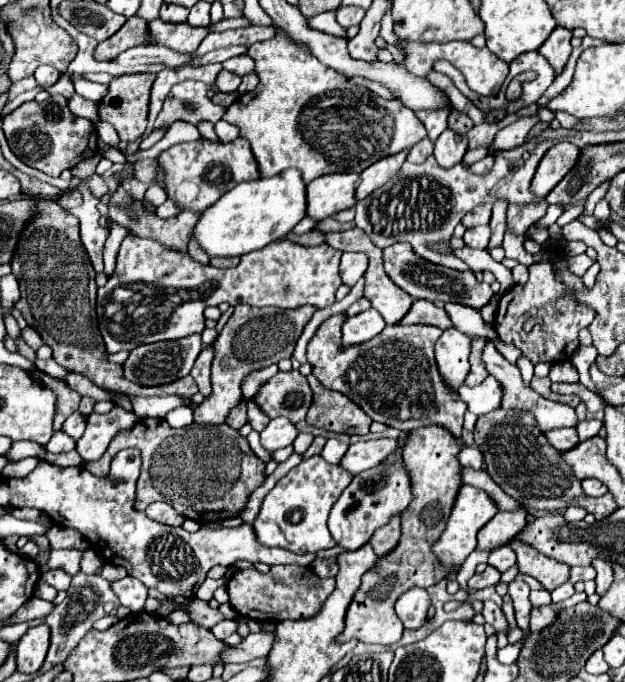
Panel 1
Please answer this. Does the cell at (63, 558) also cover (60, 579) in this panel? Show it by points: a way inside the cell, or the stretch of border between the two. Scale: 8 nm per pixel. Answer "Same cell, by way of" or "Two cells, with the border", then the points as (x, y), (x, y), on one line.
Two cells, with the border (41, 572), (47, 571), (48, 569), (58, 568), (63, 569), (64, 571), (66, 571), (66, 573), (69, 573), (72, 576)

